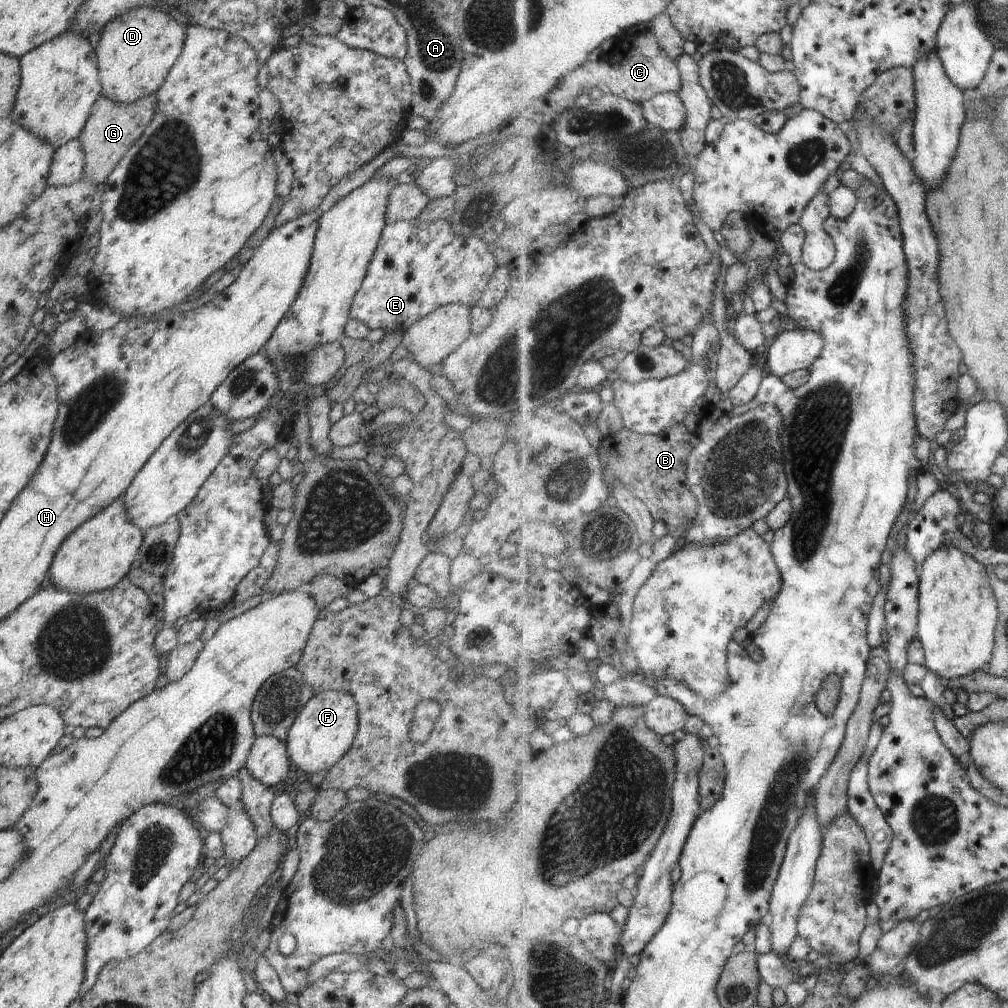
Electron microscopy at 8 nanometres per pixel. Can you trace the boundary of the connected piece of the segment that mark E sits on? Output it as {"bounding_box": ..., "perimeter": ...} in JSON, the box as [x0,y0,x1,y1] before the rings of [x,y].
{"bounding_box":[349,217,496,333],"perimeter":[[[445,217],[431,223],[418,218],[387,224],[383,228],[366,276],[354,295],[349,318],[361,320],[370,330],[382,329],[403,333],[411,324],[435,308],[450,303],[460,303],[467,307],[476,305],[496,269],[496,259],[487,244],[478,237],[462,238],[456,235],[451,231],[450,223]]]}

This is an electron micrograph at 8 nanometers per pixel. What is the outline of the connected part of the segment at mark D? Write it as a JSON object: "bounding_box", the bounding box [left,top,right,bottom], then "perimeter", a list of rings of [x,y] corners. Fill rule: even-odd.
{"bounding_box":[95,7,186,105],"perimeter":[[[136,7],[108,23],[101,30],[95,49],[101,96],[127,105],[155,95],[181,55],[186,27],[186,24],[178,24],[167,10],[156,7]]]}

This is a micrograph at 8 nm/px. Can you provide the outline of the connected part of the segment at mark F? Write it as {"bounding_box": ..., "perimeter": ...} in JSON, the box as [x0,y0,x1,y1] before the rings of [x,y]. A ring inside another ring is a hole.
{"bounding_box":[285,690,358,777],"perimeter":[[[341,690],[316,693],[301,708],[285,738],[293,769],[300,769],[308,777],[330,768],[352,746],[358,723],[357,702],[351,694]]]}

